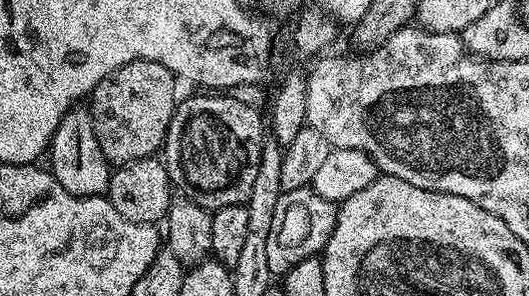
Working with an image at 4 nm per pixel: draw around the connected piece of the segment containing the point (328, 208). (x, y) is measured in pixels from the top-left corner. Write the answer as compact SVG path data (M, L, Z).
M311 186L282 191L278 205L274 205L270 237L266 237L266 265L270 265L273 276L282 277L298 261L311 259L323 252L330 233L334 231L337 210L335 202L319 196Z

